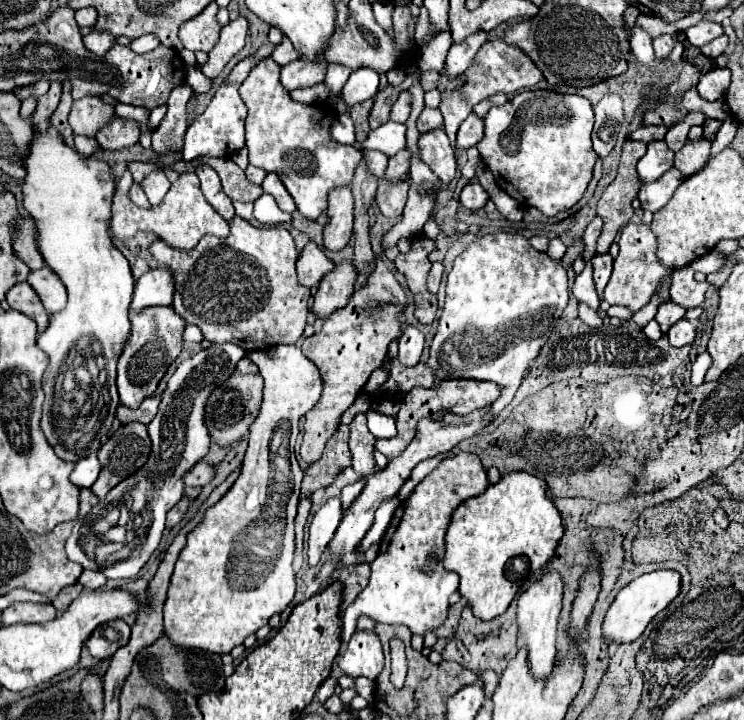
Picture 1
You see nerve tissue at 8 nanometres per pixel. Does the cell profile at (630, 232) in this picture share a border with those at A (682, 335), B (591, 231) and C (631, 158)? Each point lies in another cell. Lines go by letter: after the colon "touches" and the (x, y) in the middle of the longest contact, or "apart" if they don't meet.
A: apart
B: apart
C: touches (620, 230)

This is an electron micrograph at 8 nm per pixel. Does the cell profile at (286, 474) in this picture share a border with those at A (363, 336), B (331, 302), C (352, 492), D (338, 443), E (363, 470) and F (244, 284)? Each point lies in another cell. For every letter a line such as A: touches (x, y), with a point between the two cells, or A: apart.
A: touches (320, 374)
B: apart
C: apart
D: touches (300, 485)
E: apart
F: touches (273, 348)

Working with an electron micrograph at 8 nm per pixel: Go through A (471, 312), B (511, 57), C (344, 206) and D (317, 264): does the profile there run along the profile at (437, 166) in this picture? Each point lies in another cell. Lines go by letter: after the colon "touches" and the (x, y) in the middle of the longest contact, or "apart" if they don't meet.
A: apart
B: touches (450, 143)
C: apart
D: apart

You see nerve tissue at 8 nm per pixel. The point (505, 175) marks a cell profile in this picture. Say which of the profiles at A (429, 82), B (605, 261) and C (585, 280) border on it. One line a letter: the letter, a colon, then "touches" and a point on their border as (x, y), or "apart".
A: apart
B: apart
C: apart

